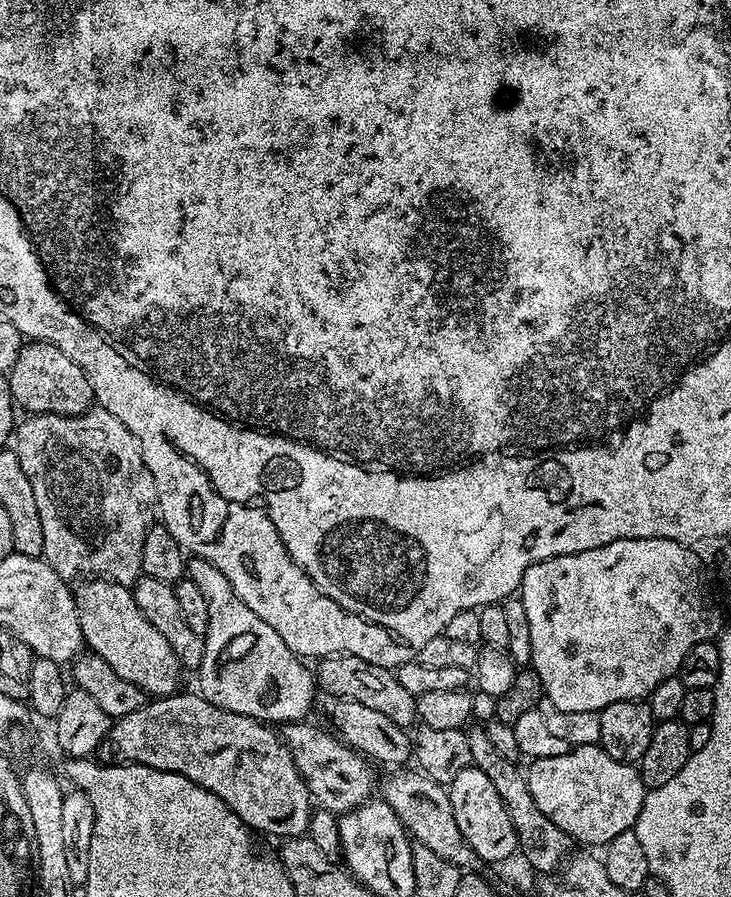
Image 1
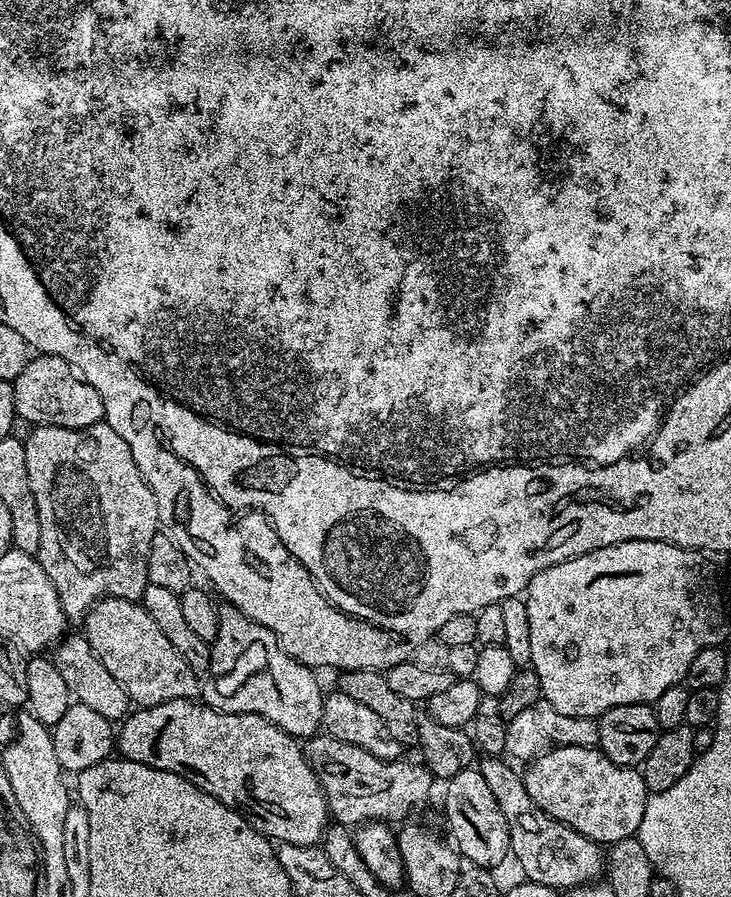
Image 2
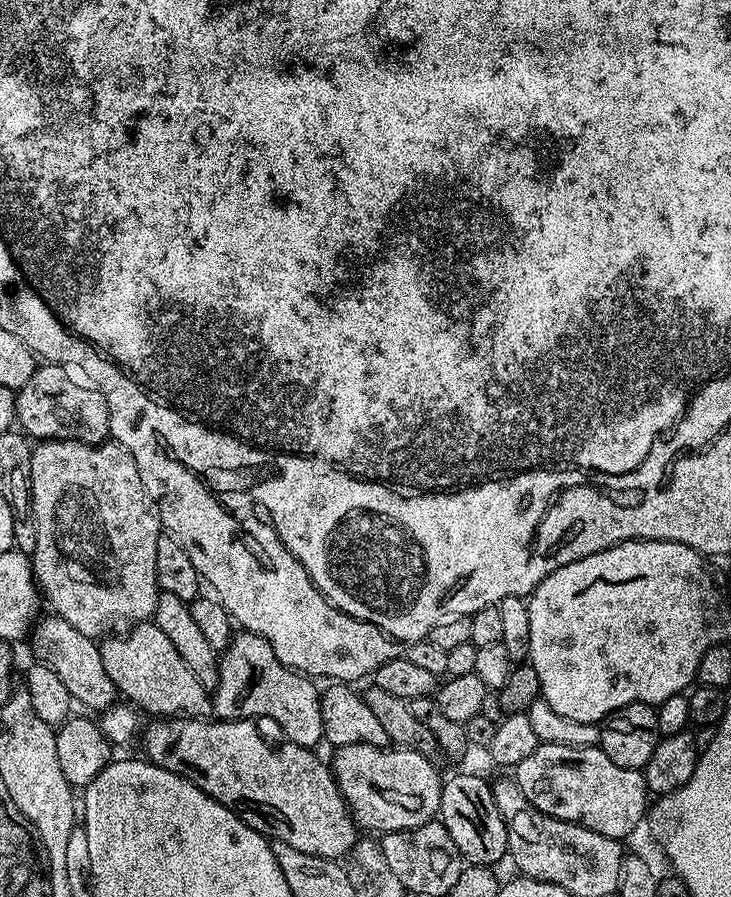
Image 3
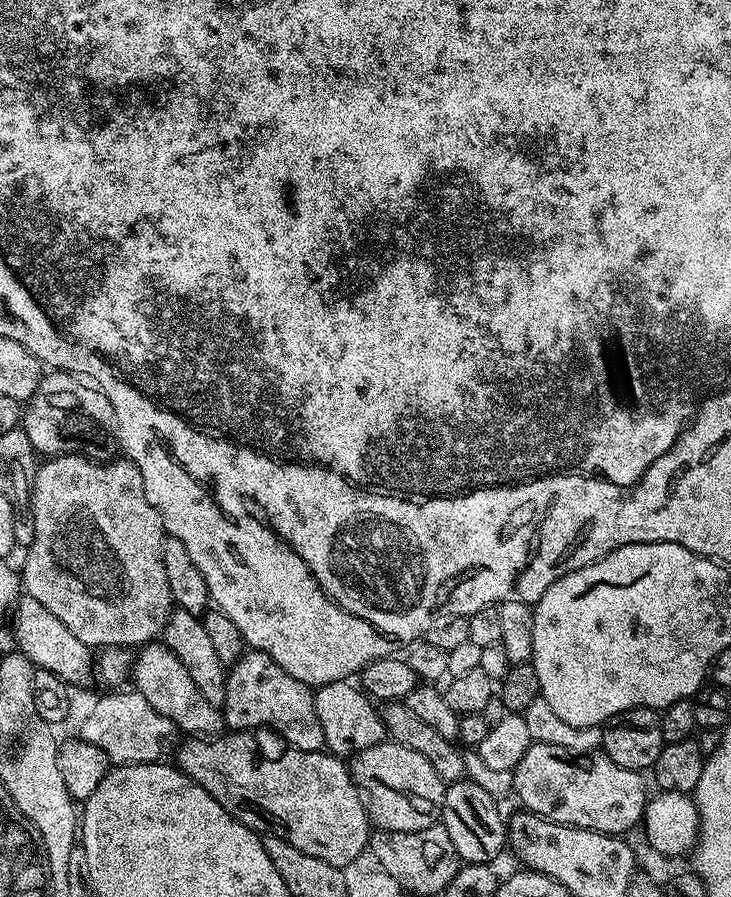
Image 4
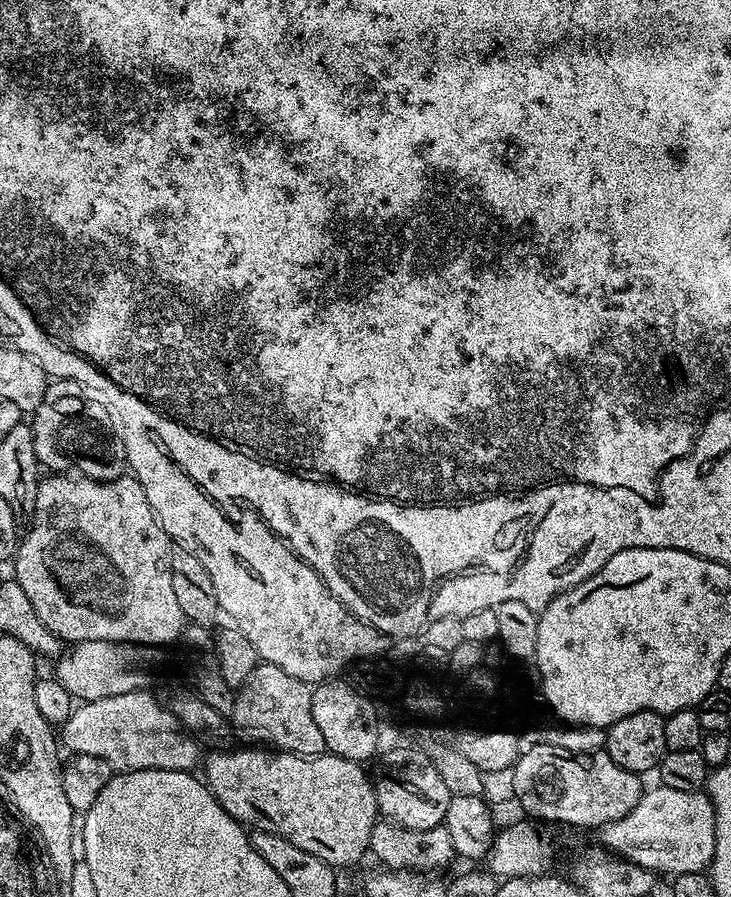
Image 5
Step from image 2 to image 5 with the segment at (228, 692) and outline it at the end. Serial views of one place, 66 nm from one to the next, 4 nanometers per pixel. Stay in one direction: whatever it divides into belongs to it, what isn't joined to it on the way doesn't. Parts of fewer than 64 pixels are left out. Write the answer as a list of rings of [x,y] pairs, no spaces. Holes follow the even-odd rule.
[[[261,662],[236,692],[230,717],[235,739],[248,746],[267,746],[278,752],[293,752],[295,756],[325,755],[322,733],[318,726],[314,726],[314,714],[310,714],[311,701],[312,688],[309,685],[294,679],[278,666]]]

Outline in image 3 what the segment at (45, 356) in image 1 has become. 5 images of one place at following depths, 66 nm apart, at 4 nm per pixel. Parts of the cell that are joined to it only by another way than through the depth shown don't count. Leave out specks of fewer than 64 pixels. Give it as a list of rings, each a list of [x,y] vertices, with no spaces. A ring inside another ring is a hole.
[[[45,363],[37,367],[30,382],[16,392],[16,424],[36,442],[55,438],[97,445],[105,443],[110,436],[106,398],[96,388],[77,379],[67,367],[58,364]]]

